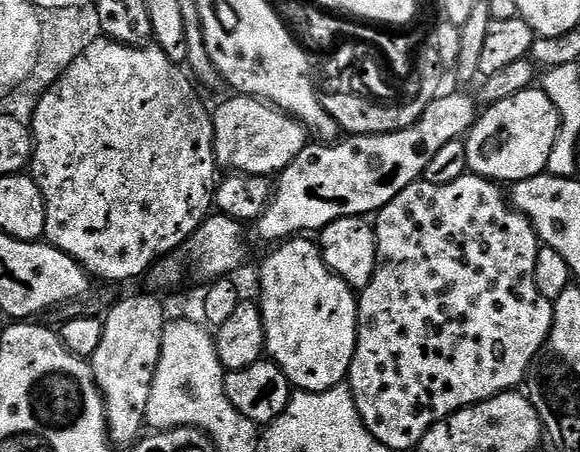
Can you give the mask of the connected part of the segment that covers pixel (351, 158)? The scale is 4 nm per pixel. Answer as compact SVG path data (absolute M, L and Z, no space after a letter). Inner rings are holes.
M460 91L453 95L444 93L425 106L420 120L412 127L389 135L348 135L335 143L313 142L304 147L302 153L298 153L298 157L294 157L292 164L280 172L275 180L272 200L268 202L268 208L261 213L260 218L255 220L257 233L266 242L275 244L277 241L287 241L312 233L308 231L319 233L326 225L346 217L375 216L387 203L394 201L394 197L398 197L402 189L423 180L426 165L430 165L430 160L438 154L442 145L450 145L450 141L467 136L472 130L478 118L478 103L473 96L472 99Z

